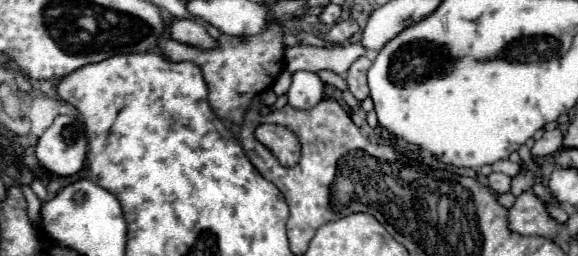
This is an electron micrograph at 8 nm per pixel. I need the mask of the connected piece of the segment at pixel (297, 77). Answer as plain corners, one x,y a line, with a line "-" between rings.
294,72
292,86
288,90
288,104
298,110
308,110
322,100
324,84
314,72

